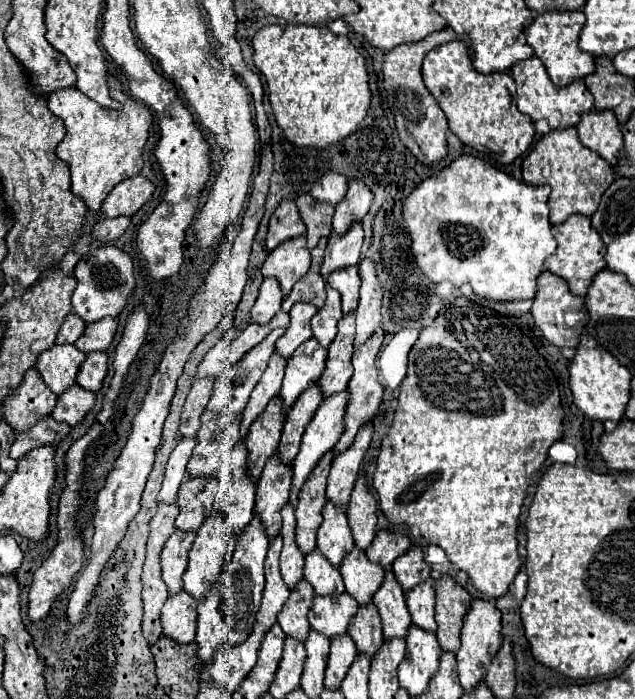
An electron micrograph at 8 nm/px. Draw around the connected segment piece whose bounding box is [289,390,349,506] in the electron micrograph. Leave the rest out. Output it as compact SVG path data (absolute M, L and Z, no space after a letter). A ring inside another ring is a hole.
M343 390L343 394L333 394L333 398L325 398L317 408L313 420L309 422L301 440L299 454L293 460L293 488L289 498L293 506L297 506L299 488L311 474L313 466L325 452L329 452L337 444L337 438L341 438L347 400L349 390Z

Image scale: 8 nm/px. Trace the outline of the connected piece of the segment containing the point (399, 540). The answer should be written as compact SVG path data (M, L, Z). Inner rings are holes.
M377 530L371 546L365 550L367 558L373 562L379 562L383 568L391 568L397 556L405 554L409 550L411 540L405 532L393 532L393 530Z

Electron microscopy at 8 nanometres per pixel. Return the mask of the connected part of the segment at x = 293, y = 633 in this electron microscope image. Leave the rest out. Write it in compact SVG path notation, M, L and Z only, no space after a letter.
M301 580L297 586L293 586L289 602L285 602L285 610L281 610L279 624L285 634L297 640L305 640L309 634L309 622L307 622L307 612L311 608L315 590L309 586L309 582Z

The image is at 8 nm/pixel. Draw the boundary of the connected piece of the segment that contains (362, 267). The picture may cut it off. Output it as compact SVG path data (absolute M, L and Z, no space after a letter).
M369 258L359 262L359 276L361 276L361 298L355 310L357 314L357 338L355 344L365 342L373 330L381 324L381 298L383 290L375 274L375 266Z

